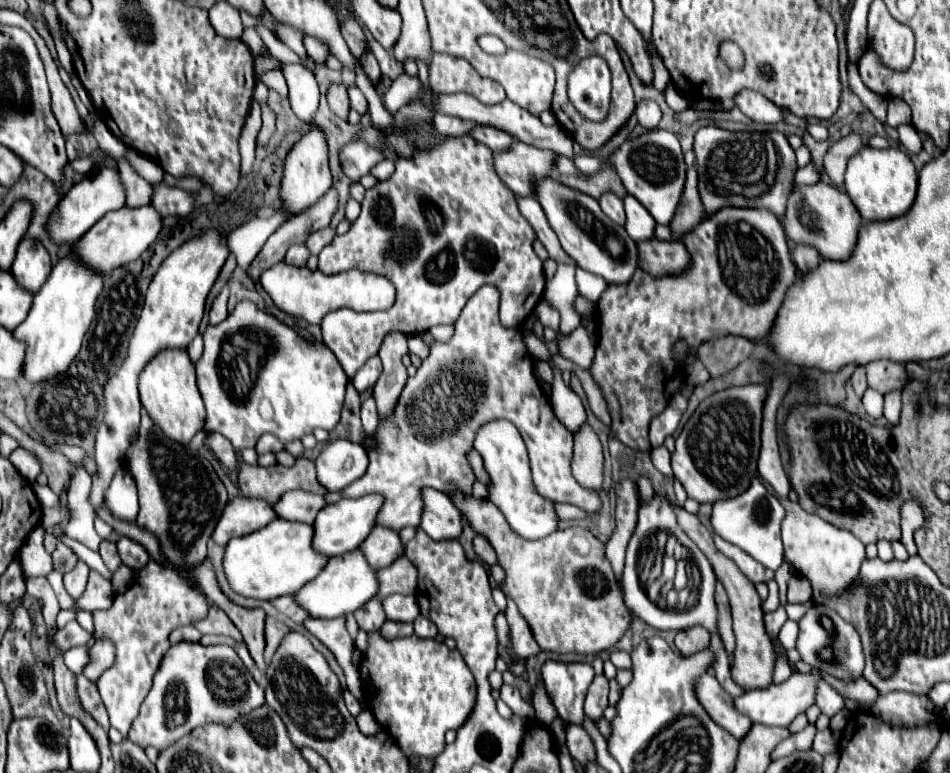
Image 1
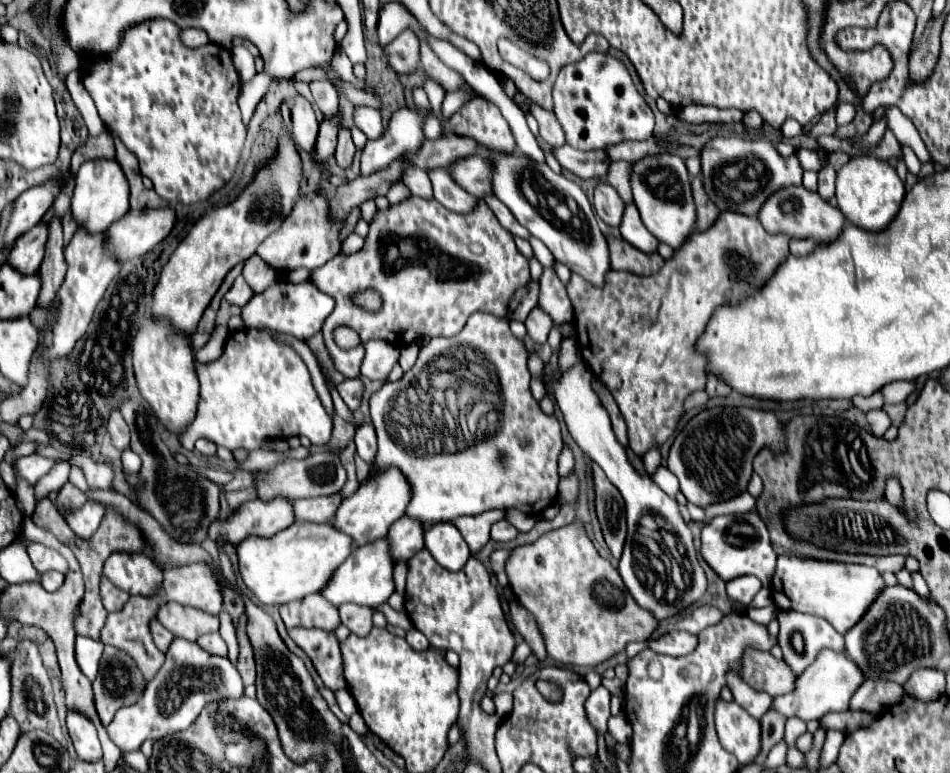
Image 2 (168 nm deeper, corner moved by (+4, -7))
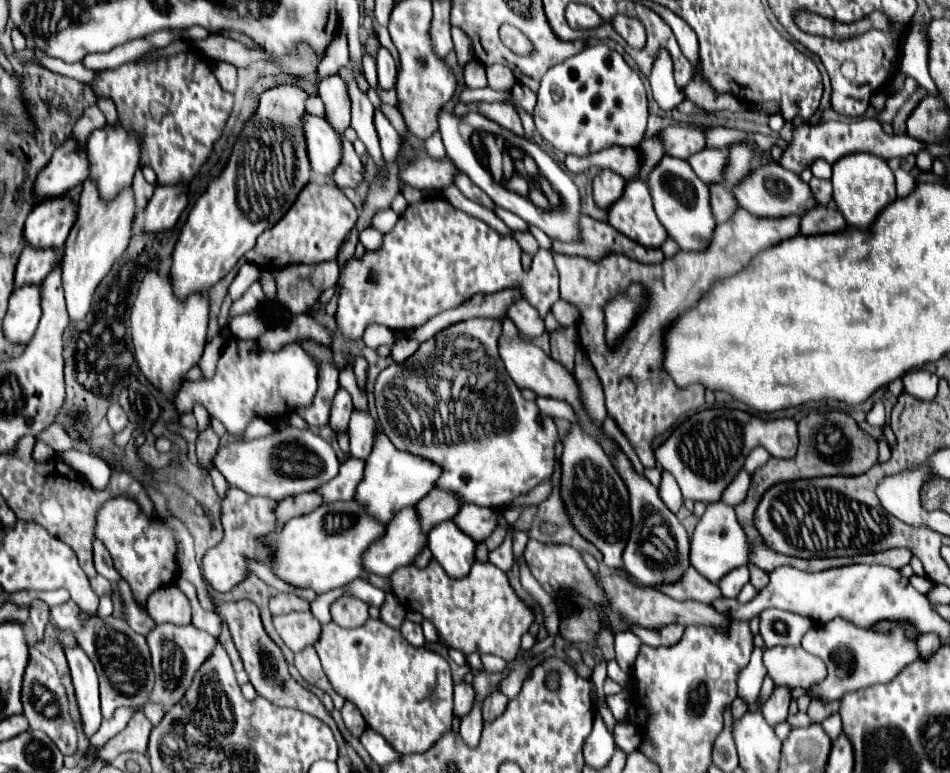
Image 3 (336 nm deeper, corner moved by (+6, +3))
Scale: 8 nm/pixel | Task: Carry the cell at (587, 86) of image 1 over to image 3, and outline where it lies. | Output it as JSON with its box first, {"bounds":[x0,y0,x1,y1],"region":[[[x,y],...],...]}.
{"bounds":[534,43,648,155],"region":[[[598,43],[554,65],[542,79],[534,109],[538,133],[566,155],[590,155],[602,147],[636,147],[648,121],[646,89],[620,53]]]}

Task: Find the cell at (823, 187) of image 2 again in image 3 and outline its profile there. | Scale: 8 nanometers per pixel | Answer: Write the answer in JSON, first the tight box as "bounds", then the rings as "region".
{"bounds":[810,179,832,207],"region":[[[812,179],[810,181],[810,189],[812,189],[812,195],[816,199],[816,205],[822,205],[826,207],[832,199],[832,183],[830,181],[824,181],[824,179]]]}

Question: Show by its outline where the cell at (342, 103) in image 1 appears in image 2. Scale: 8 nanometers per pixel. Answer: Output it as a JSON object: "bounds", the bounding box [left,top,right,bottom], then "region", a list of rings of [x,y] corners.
{"bounds":[334,127,354,167],"region":[[[340,127],[340,133],[338,133],[338,147],[336,147],[336,153],[334,157],[338,157],[338,165],[340,167],[348,167],[352,163],[352,157],[354,157],[354,143],[352,143],[352,137],[350,137],[350,131],[346,127]]]}

